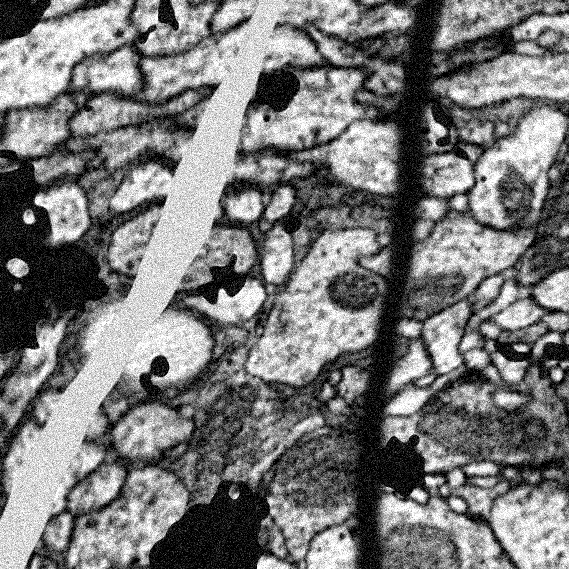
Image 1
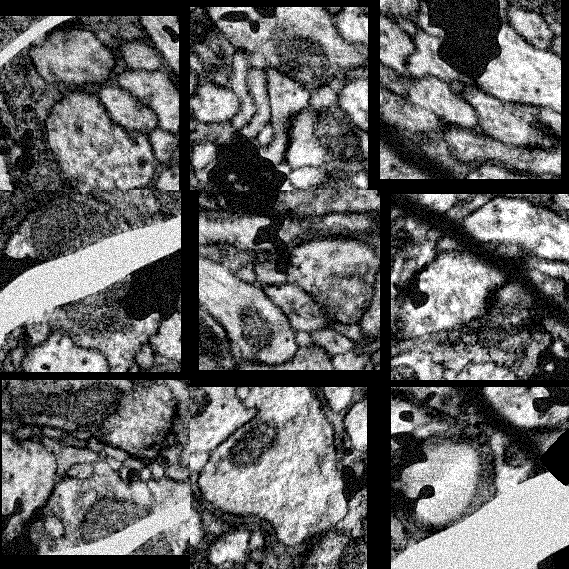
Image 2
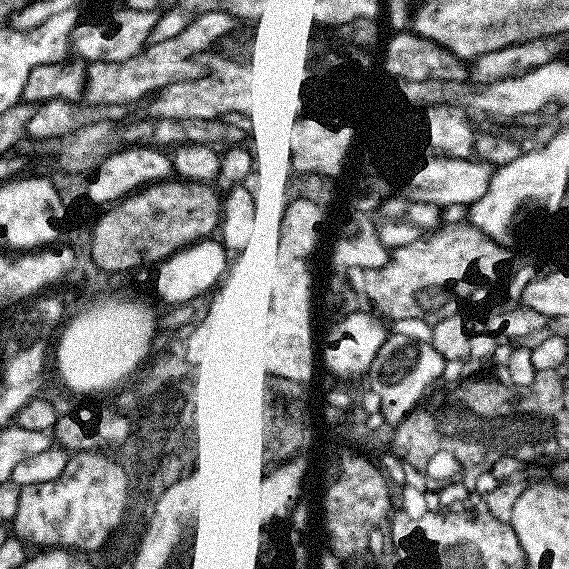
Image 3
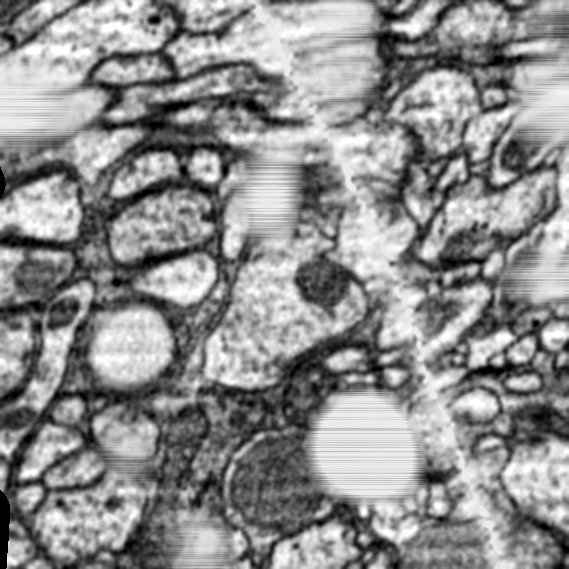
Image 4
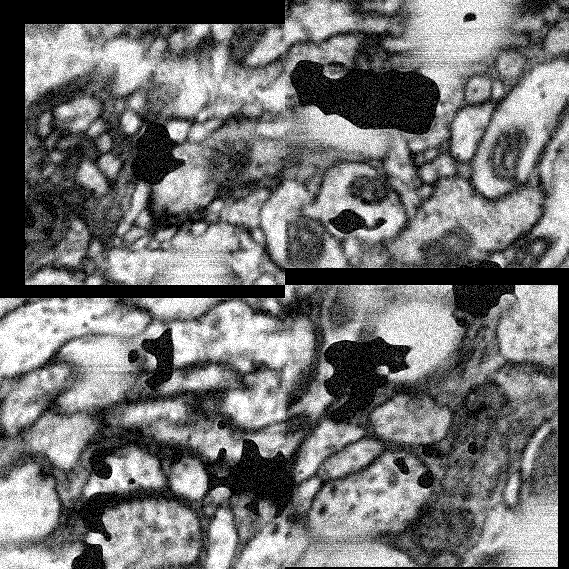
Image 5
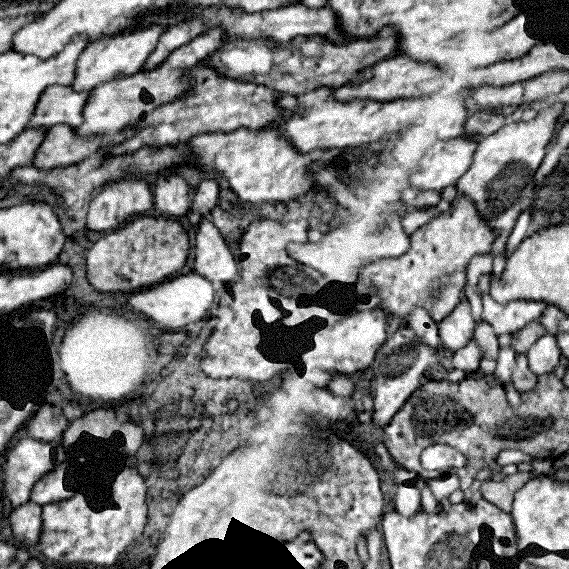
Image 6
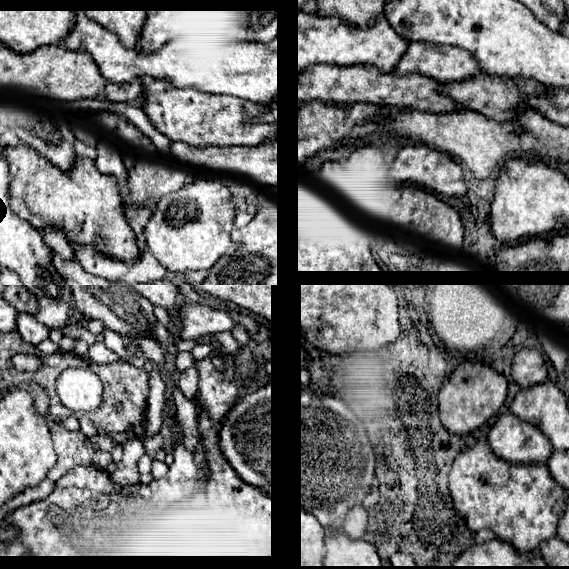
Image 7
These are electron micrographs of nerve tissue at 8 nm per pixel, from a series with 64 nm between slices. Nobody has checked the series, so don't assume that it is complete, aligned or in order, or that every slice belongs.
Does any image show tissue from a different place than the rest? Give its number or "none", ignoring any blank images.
none

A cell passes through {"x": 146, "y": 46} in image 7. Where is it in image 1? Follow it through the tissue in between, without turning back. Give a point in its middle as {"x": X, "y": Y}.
{"x": 331, "y": 8}

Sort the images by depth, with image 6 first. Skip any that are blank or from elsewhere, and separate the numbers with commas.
6, 3, 1, 2, 5, 4, 7

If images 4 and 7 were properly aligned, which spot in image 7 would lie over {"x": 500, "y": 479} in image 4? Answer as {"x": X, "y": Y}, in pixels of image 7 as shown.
{"x": 54, "y": 463}

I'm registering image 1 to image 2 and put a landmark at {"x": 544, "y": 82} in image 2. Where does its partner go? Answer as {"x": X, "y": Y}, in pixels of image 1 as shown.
{"x": 4, "y": 75}

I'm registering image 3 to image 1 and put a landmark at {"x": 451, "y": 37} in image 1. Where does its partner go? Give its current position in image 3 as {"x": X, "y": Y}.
{"x": 492, "y": 42}

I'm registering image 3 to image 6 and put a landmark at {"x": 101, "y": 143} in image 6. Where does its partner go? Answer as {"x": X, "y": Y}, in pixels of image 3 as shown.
{"x": 95, "y": 121}

